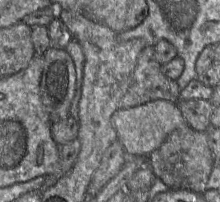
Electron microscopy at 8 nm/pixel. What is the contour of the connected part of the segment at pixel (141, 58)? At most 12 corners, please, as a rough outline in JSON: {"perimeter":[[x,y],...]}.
{"perimeter":[[154,46],[139,53],[118,109],[154,100],[179,101],[180,87],[165,77]]}

